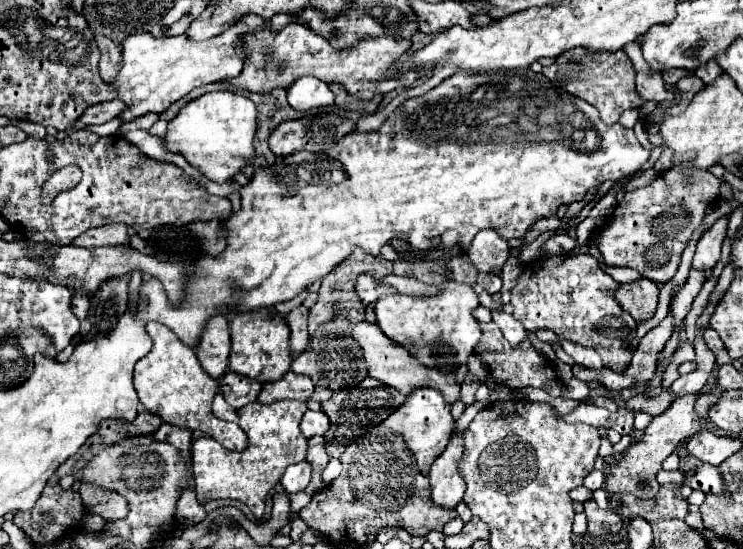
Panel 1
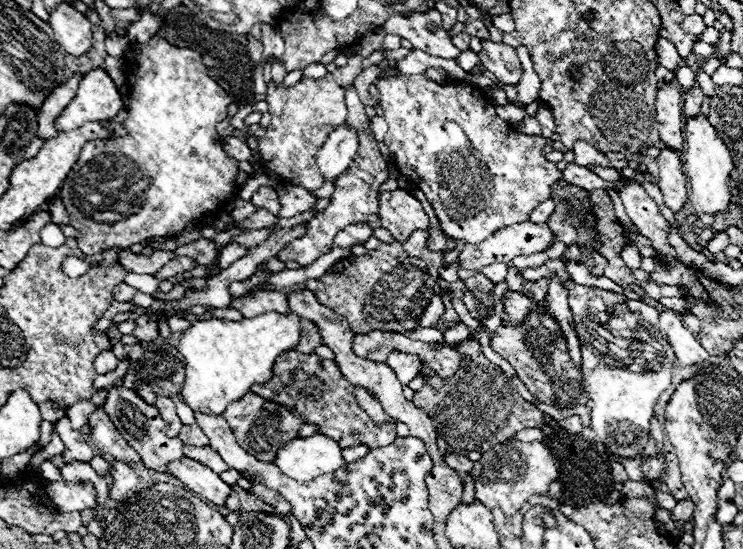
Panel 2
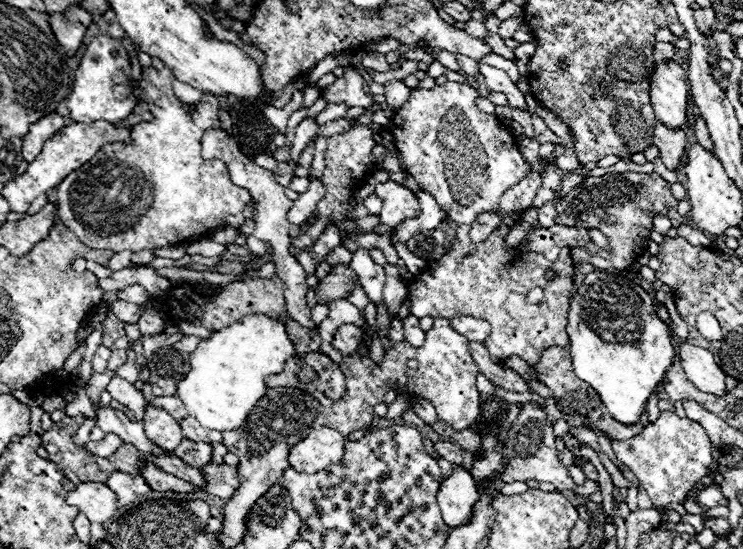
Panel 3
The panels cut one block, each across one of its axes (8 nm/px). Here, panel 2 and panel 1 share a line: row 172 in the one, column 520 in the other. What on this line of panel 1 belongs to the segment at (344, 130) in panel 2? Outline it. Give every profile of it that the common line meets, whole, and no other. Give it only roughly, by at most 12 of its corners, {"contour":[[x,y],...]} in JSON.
{"contour":[[492,310],[504,338],[514,346],[526,340],[522,322],[502,310]]}

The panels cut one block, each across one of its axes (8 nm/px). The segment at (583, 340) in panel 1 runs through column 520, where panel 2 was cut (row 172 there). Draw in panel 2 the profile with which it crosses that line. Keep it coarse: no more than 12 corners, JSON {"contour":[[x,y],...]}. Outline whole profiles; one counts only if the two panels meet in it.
{"contour":[[362,56],[336,78],[268,82],[272,116],[260,158],[280,180],[318,190],[316,154],[344,124],[344,92]]}

